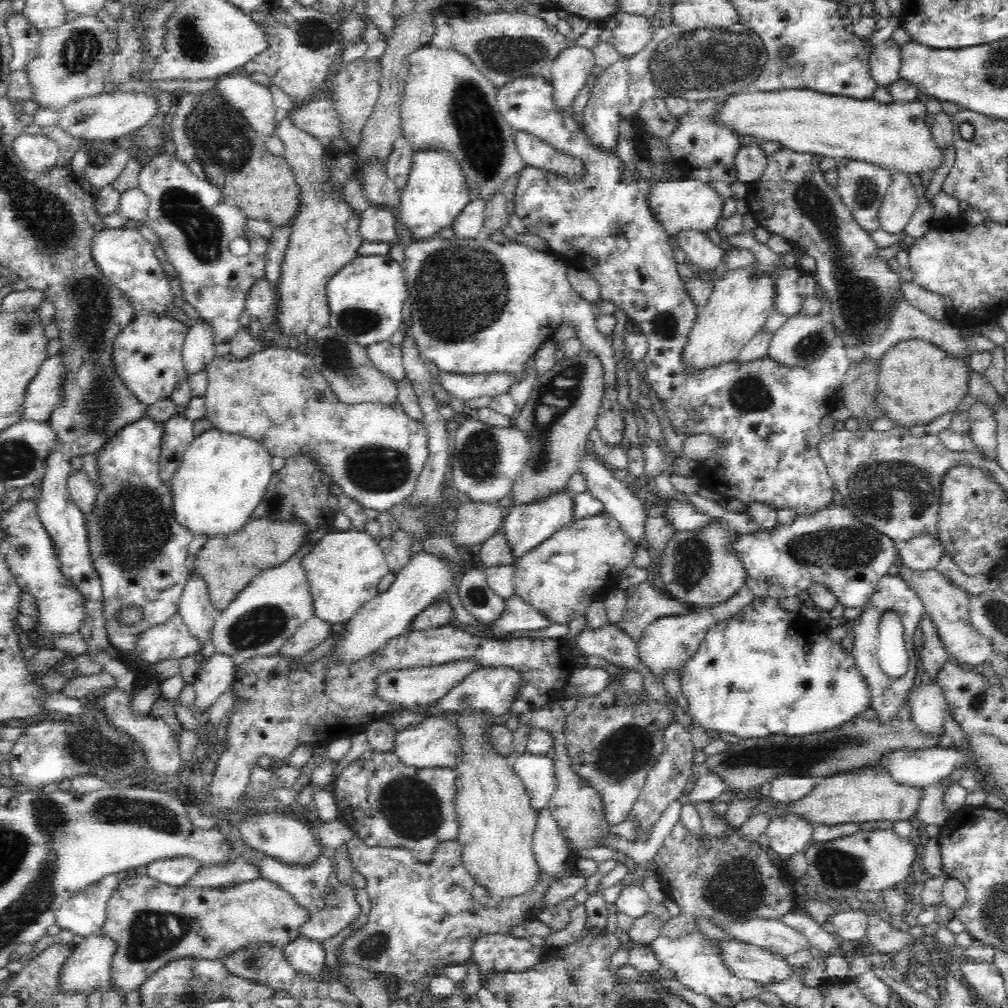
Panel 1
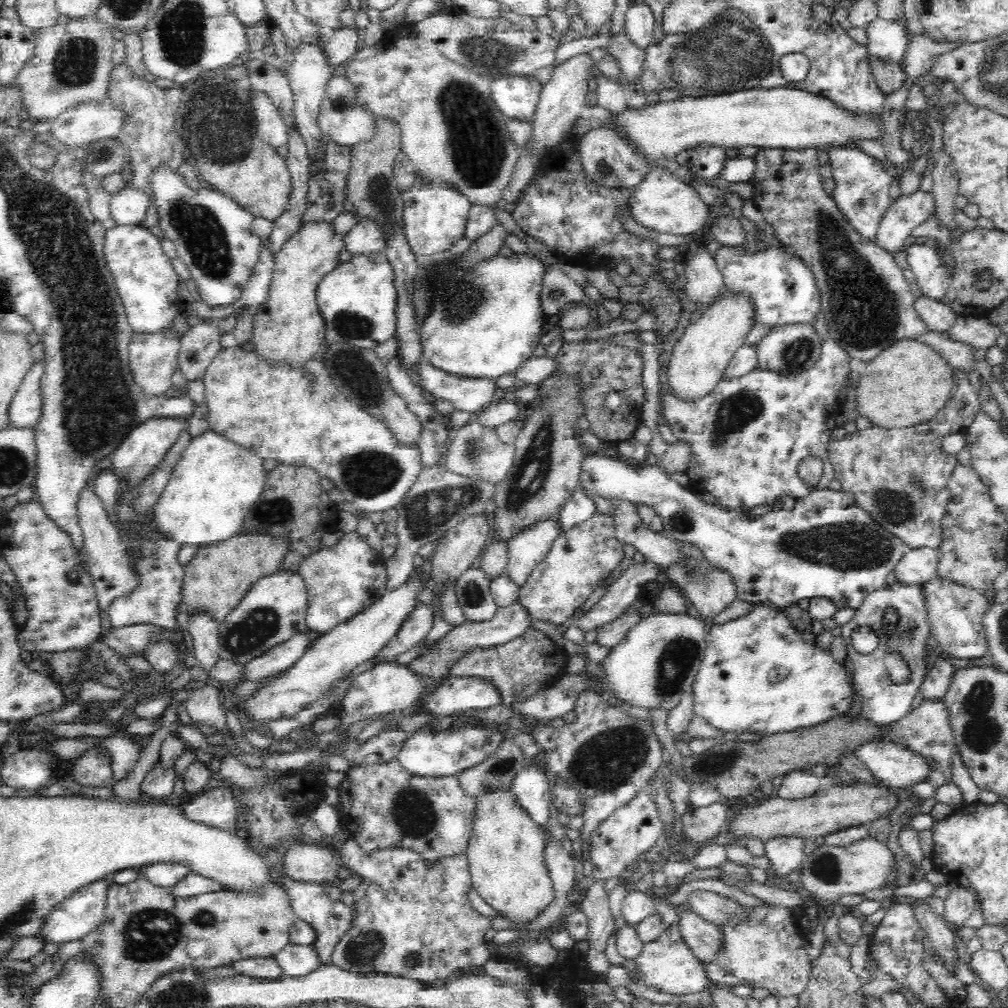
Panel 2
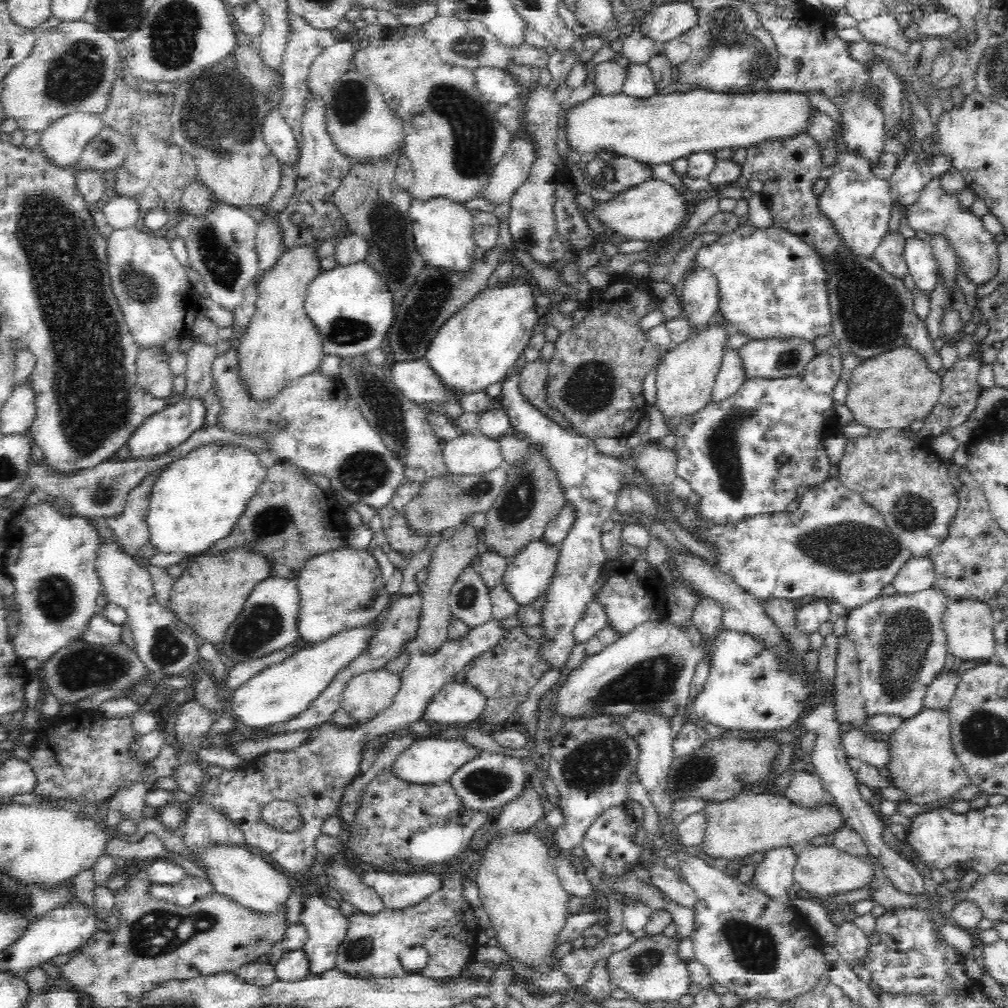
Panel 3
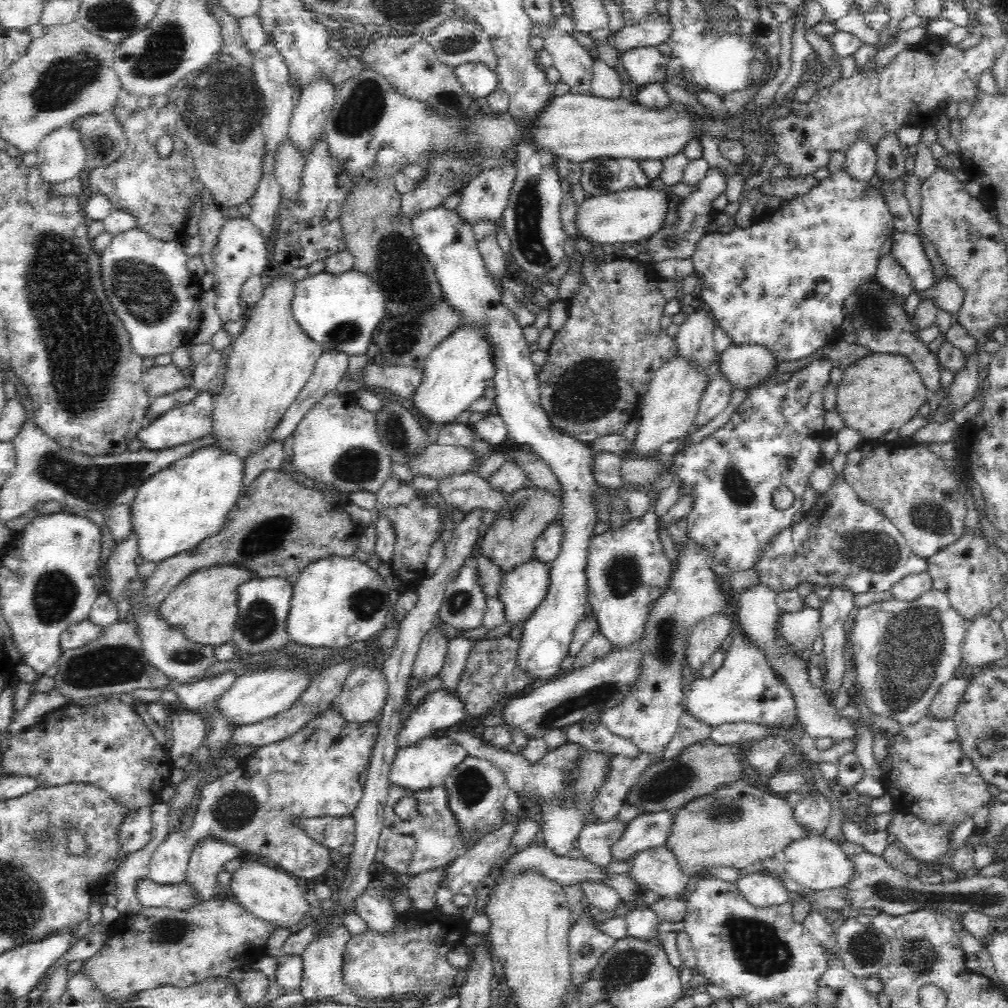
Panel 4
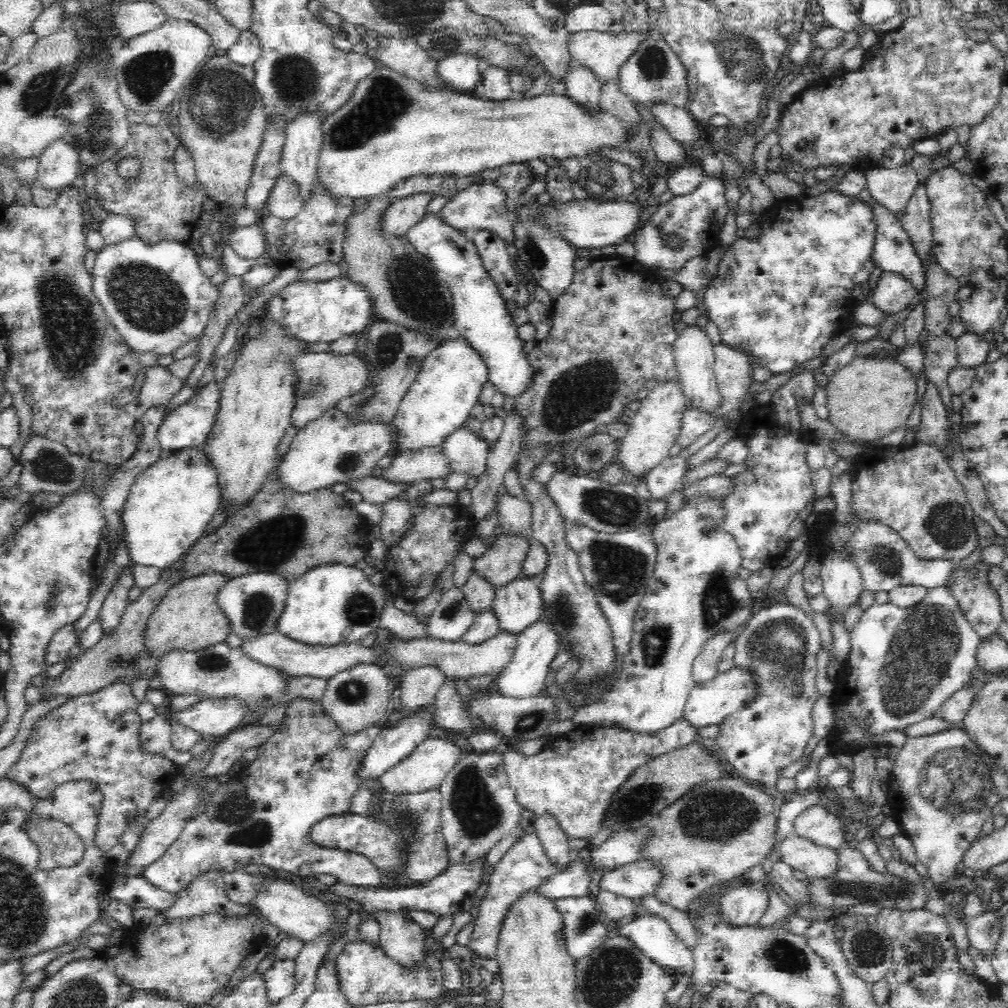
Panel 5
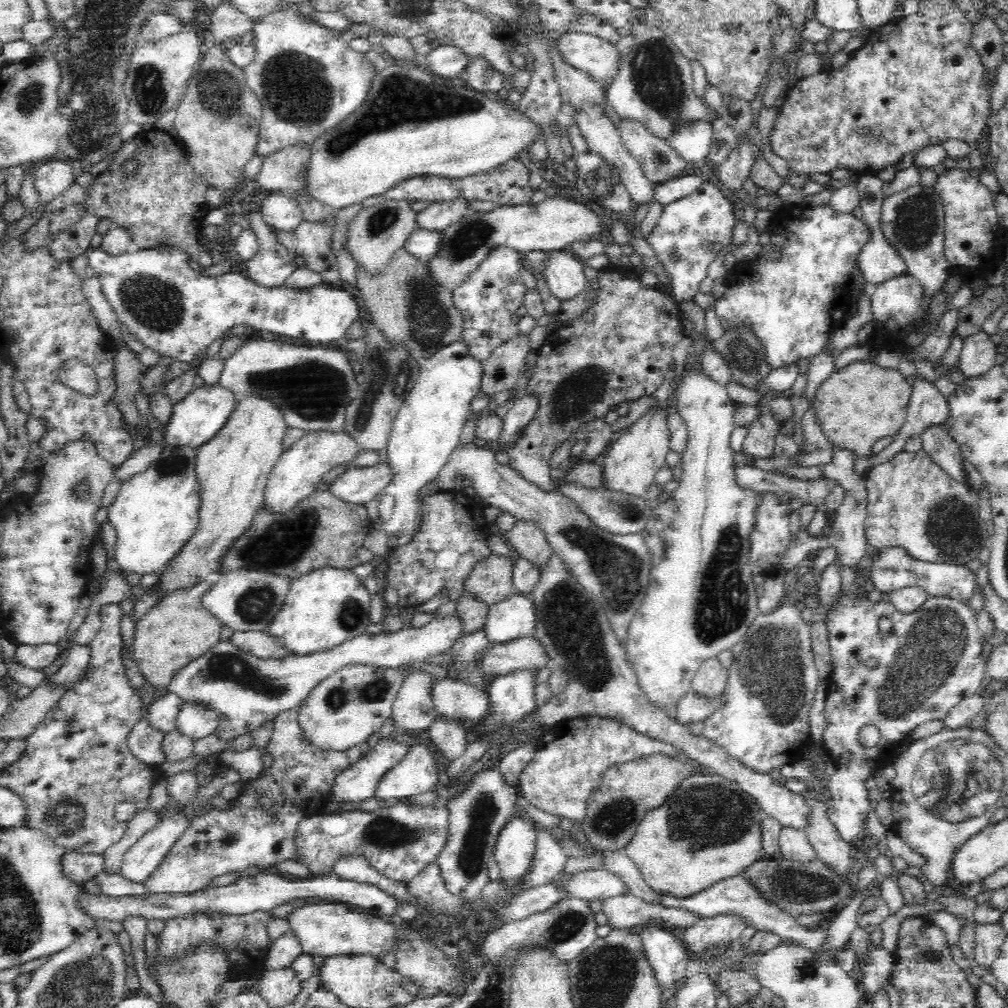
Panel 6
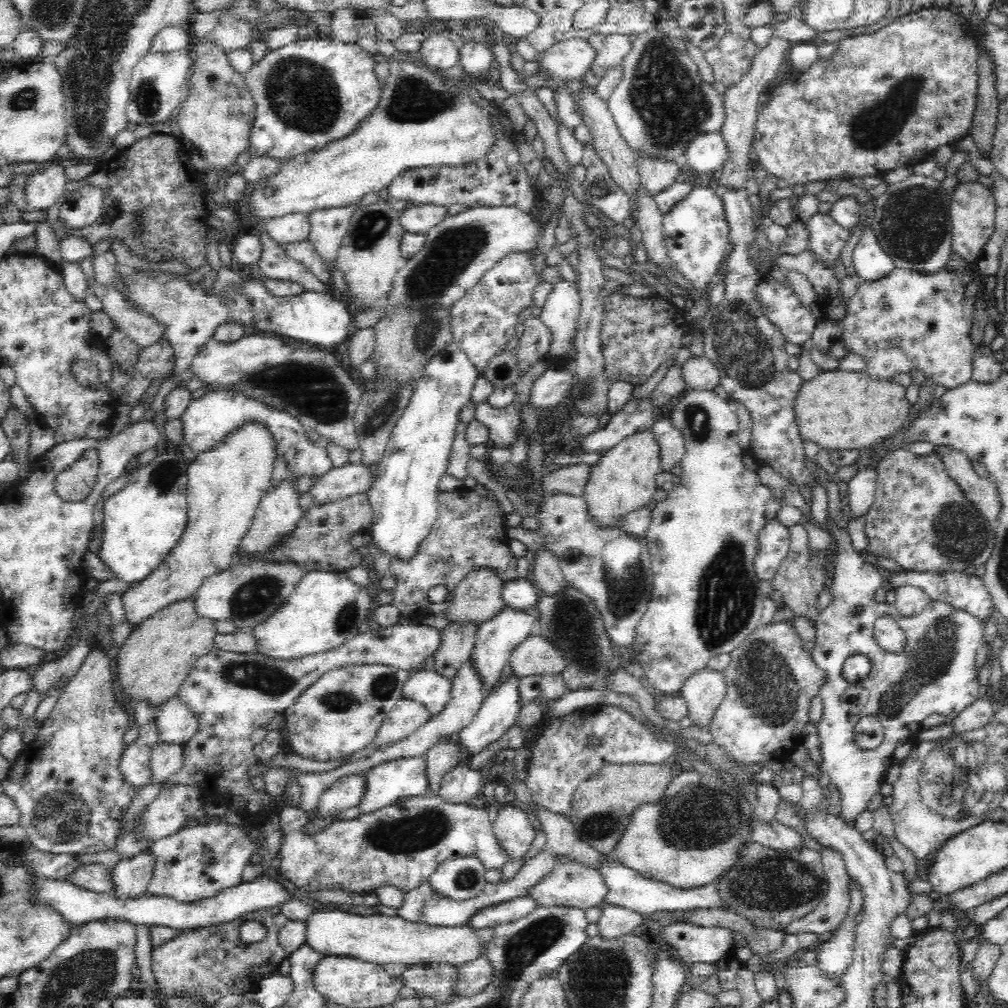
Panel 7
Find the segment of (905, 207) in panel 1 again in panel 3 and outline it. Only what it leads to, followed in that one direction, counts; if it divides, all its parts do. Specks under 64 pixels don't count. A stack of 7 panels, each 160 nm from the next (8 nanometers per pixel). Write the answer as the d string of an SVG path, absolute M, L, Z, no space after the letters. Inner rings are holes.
M933 177L922 189L920 196L911 205L906 205L904 220L915 232L921 230L930 236L936 233L948 235L952 240L952 248L956 251L957 264L978 289L996 276L999 254L995 250L995 241L991 239L992 234L985 229L980 217L975 216L970 209L968 212L963 212L959 208L957 196L948 196L941 191L938 177ZM888 229L872 256L886 271L903 278L908 273L903 257L905 244L906 239L900 235L899 231L892 232Z

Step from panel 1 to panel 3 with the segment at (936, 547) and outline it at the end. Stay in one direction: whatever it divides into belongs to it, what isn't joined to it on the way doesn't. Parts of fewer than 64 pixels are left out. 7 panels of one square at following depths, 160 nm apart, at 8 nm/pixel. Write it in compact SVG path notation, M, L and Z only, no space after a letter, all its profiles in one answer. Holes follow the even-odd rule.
M911 555L898 569L892 585L896 593L913 593L932 588L934 581L935 570L929 555Z

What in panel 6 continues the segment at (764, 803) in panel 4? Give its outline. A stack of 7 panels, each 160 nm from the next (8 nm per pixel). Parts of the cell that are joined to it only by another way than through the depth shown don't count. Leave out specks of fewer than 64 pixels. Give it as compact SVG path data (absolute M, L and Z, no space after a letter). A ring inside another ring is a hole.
M692 774L682 780L662 806L646 812L634 839L626 846L627 856L640 871L646 885L662 897L686 899L721 880L745 874L763 858L763 813L758 803L735 780L717 774Z

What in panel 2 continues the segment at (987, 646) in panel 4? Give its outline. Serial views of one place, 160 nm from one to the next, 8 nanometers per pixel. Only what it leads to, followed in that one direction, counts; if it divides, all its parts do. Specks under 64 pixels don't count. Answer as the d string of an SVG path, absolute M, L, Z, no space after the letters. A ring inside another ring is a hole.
M934 575L921 584L926 598L927 618L931 636L936 638L940 652L956 658L982 658L988 652L982 625L983 612L990 604L984 591Z

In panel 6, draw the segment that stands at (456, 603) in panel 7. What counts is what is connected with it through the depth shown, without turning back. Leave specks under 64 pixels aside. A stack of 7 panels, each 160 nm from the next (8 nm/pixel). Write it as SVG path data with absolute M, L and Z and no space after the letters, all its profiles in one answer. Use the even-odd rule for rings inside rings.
M512 551L512 556L491 554L476 562L464 580L463 589L476 594L476 597L486 601L488 606L506 600L506 597L516 591L512 570L518 557L519 554Z

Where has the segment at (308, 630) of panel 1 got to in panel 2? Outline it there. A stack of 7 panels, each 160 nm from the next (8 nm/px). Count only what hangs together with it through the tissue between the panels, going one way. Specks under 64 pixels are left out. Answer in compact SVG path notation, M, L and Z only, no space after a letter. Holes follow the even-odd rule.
M310 631L292 636L286 642L273 646L266 654L244 664L243 680L256 680L292 668L312 644Z

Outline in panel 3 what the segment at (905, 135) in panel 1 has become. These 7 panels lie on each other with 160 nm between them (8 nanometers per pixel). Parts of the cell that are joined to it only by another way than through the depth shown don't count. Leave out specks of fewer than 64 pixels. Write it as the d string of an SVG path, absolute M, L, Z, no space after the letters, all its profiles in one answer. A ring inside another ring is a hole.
M690 89L683 93L672 93L672 94L654 94L646 98L634 98L631 96L626 96L623 92L617 95L602 96L600 94L595 94L585 101L582 101L575 106L572 106L566 114L566 140L570 148L574 150L579 155L586 154L586 152L596 152L596 150L609 150L609 152L616 152L617 154L622 154L624 156L633 158L638 162L647 165L656 164L670 164L678 158L685 158L688 155L695 154L696 152L708 152L715 153L716 151L722 150L724 148L730 149L750 149L751 147L758 147L759 145L765 143L776 142L776 140L788 140L788 138L794 138L798 134L805 134L810 128L810 124L814 122L816 118L816 109L810 104L810 98L808 98L808 93L796 92L796 91L780 91L772 92L767 89L754 90L752 92L744 93L719 93L719 92L708 92L700 89Z

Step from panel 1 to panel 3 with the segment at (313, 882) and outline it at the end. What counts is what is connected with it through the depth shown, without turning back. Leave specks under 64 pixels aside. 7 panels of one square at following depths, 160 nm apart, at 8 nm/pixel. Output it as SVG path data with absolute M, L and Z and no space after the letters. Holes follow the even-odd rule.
M313 892L304 898L299 913L299 922L307 930L307 939L303 946L303 951L309 958L309 973L322 974L332 968L336 968L336 956L339 944L342 944L348 928L348 919L338 910L330 908L325 902L323 893Z

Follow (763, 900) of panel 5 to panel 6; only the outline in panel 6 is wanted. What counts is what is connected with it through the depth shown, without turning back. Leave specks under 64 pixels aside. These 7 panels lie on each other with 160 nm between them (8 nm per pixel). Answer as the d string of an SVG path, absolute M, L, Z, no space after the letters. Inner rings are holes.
M718 913L698 919L685 929L682 940L689 951L702 954L720 943L735 941L747 926L748 921L738 913Z

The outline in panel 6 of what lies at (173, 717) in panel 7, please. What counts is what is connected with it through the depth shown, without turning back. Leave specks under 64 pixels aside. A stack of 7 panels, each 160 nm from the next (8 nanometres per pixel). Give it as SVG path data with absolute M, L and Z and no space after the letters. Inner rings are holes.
M184 703L178 718L176 729L195 741L215 734L220 726L220 711L204 703Z

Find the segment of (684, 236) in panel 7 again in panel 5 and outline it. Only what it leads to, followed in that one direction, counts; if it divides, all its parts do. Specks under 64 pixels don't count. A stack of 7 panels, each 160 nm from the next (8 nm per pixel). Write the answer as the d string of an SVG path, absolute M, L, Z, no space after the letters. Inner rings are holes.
M704 175L702 182L693 191L680 196L674 195L672 199L658 206L650 220L643 222L640 230L631 238L636 249L634 258L651 269L680 270L690 258L705 256L718 246L718 235L724 227L728 211L724 183L718 177ZM672 234L684 240L680 248L674 249L666 245L664 236Z

